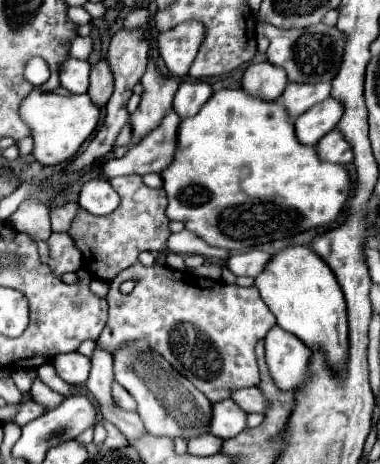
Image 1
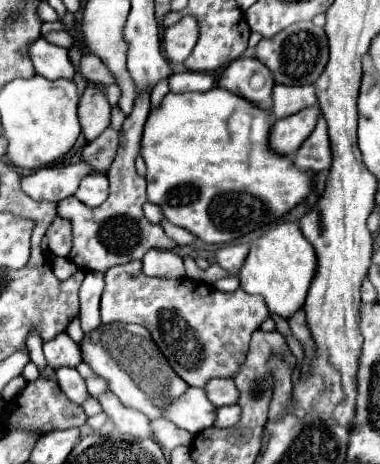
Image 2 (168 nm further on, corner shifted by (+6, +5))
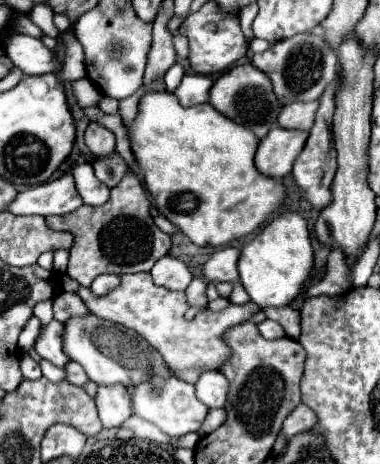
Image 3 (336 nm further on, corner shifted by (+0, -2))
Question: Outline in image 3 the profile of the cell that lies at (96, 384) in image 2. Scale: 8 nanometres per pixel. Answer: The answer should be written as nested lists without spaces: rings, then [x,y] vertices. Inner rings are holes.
[[[69,362],[65,370],[67,370],[67,380],[69,380],[71,384],[75,384],[75,386],[85,386],[85,384],[89,382],[87,374],[83,372],[83,368],[81,368],[79,364],[75,364],[75,362]]]

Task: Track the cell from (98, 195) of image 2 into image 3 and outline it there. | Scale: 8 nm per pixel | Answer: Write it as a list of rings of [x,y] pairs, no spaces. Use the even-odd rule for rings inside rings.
[[[79,164],[79,166],[75,166],[73,168],[73,176],[75,176],[77,192],[83,198],[83,204],[103,206],[109,200],[109,188],[95,178],[91,164]]]

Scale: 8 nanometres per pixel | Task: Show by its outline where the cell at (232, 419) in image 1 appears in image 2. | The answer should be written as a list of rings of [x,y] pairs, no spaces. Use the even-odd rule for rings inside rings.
[[[187,387],[181,397],[169,399],[161,417],[181,429],[187,429],[191,435],[197,435],[203,429],[213,427],[215,405],[207,399],[203,389]]]

